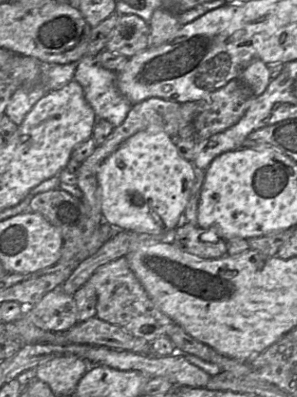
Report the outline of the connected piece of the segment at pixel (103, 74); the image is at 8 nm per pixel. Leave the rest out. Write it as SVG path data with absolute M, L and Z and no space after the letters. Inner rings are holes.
M84 55L77 63L73 81L83 88L98 119L106 119L114 127L124 121L133 104L119 91L117 72L101 66L95 55Z

